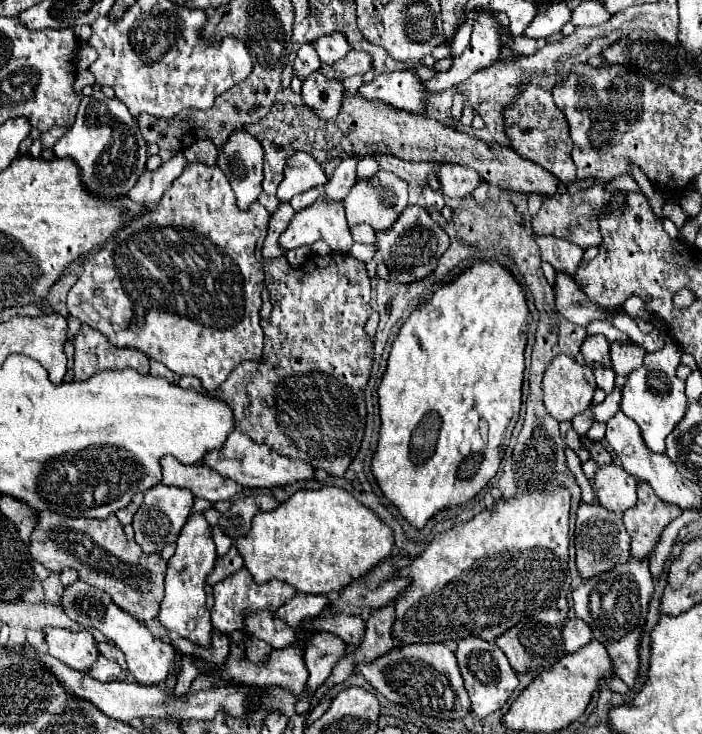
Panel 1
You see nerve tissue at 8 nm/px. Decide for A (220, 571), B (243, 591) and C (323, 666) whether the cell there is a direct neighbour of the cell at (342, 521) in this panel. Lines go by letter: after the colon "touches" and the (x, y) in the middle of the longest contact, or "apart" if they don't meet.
A: touches (240, 554)
B: touches (269, 580)
C: apart

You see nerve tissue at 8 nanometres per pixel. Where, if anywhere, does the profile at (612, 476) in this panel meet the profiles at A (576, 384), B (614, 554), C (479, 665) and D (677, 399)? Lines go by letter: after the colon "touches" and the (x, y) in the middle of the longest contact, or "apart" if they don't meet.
A: apart
B: touches (609, 509)
C: apart
D: apart

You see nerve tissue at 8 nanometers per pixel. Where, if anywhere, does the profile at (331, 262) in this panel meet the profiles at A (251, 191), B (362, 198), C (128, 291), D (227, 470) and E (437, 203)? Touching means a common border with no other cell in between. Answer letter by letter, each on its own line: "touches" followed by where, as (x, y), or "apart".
A: apart
B: apart
C: touches (246, 360)
D: touches (273, 448)
E: apart

